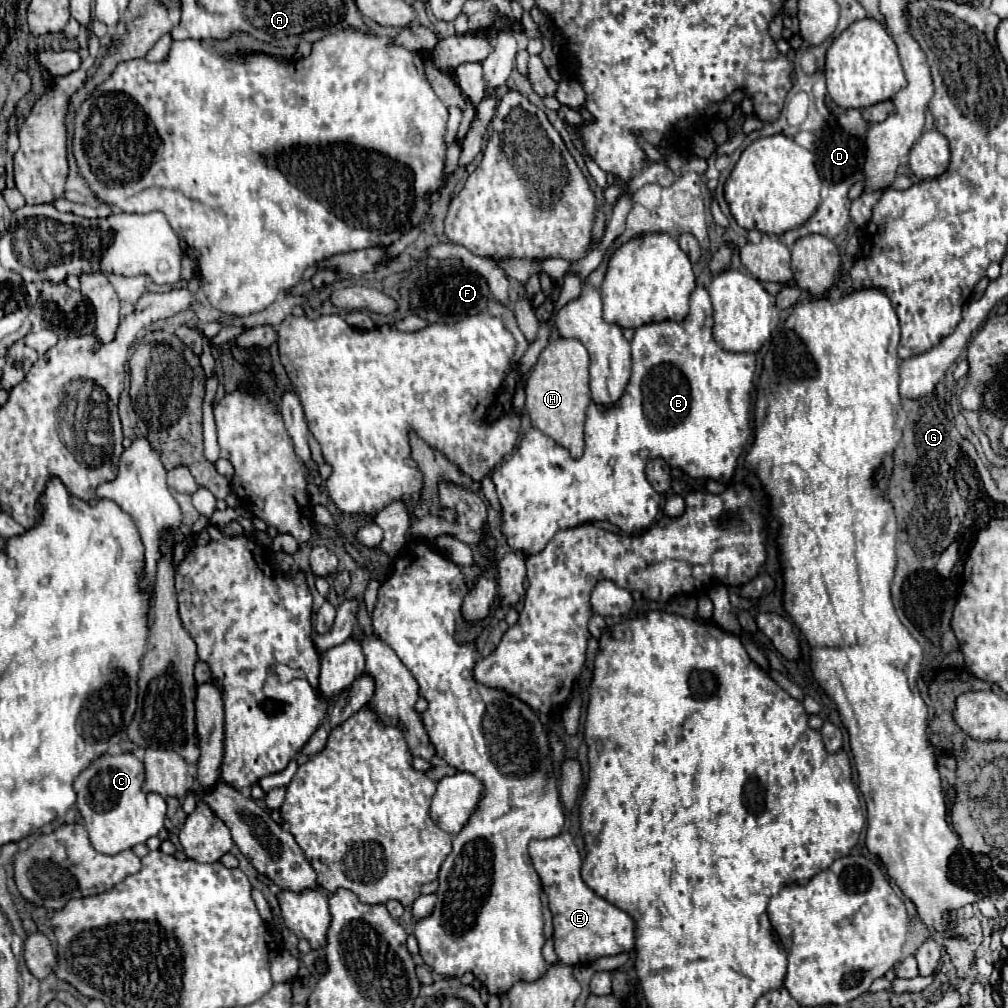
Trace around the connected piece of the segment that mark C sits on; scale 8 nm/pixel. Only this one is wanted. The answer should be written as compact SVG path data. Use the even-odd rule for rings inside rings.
M120 753L114 757L104 755L76 777L76 807L96 851L116 855L120 851L132 849L138 843L144 843L152 835L158 835L158 831L164 827L166 803L158 793L144 793L142 783L144 767L142 761L136 759L132 753ZM96 789L100 789L100 801L94 797Z

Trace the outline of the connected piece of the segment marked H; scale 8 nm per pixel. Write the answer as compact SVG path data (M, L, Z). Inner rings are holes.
M578 339L548 341L526 379L526 411L532 419L532 427L550 435L556 443L578 457L584 451L584 411L588 403L588 351Z

